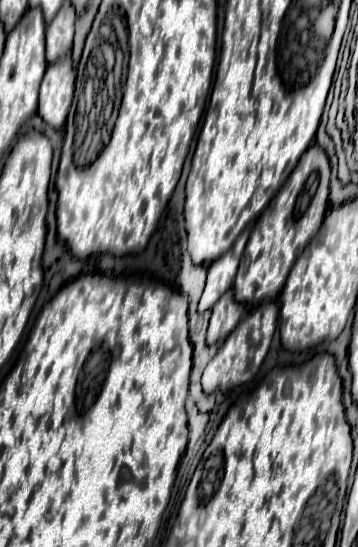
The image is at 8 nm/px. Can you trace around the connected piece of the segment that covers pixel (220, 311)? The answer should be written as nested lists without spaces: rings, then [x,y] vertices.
[[[229,289],[223,295],[223,299],[219,299],[219,303],[215,303],[215,307],[211,309],[207,343],[211,345],[215,341],[223,341],[235,329],[235,325],[241,321],[243,313],[245,313],[243,303],[235,303],[235,297],[231,295],[231,289]]]

